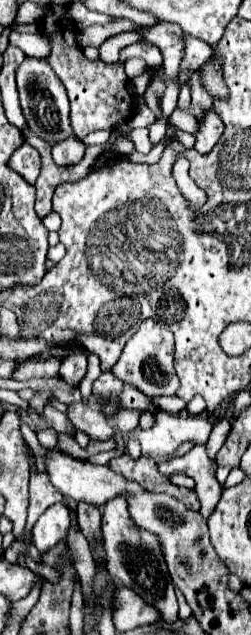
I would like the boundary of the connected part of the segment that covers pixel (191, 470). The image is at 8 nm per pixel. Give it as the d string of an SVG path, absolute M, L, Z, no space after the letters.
M194 446L182 458L160 462L158 470L164 474L172 472L172 474L186 474L186 476L194 478L196 494L198 494L200 504L202 504L200 514L204 518L208 518L212 514L212 510L216 508L216 504L222 496L222 490L220 490L220 484L216 480L216 464L206 454L204 446Z

